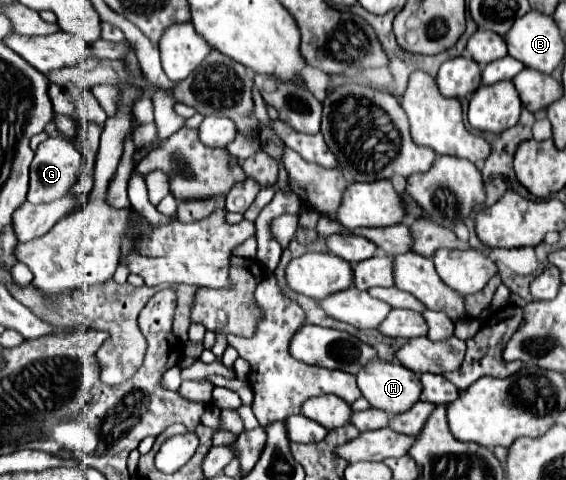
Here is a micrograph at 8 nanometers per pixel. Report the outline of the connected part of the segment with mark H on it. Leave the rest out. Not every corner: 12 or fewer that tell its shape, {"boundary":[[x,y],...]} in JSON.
{"boundary":[[375,359],[357,373],[371,407],[405,413],[421,395],[419,375]]}

